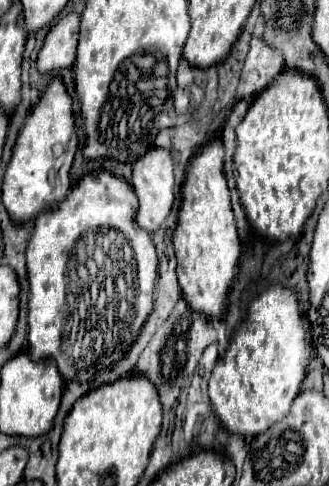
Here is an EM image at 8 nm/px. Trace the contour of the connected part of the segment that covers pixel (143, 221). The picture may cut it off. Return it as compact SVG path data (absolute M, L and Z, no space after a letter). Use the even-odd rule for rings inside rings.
M151 147L133 163L133 177L131 185L139 197L139 211L137 211L137 223L145 231L153 233L161 227L167 213L171 211L171 205L175 201L175 183L173 183L173 161L171 153L163 147Z

